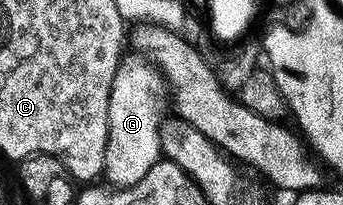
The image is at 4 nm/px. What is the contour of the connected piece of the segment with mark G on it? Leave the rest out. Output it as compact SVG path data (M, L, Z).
M134 52L120 58L119 67L113 76L113 88L109 92L109 132L103 165L105 178L108 178L106 181L112 187L122 188L137 185L145 176L145 172L149 172L153 164L161 161L159 129L163 127L165 115L168 113L166 110L169 110L169 87L159 69Z

